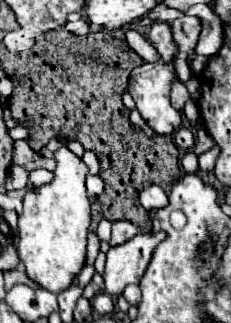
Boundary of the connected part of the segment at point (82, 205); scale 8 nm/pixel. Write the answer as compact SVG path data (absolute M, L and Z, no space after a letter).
M67 147L55 153L57 167L47 185L33 187L23 197L23 211L19 215L19 259L27 275L47 291L61 293L81 273L87 255L87 229L91 223L91 203L85 187L89 173L87 165Z

